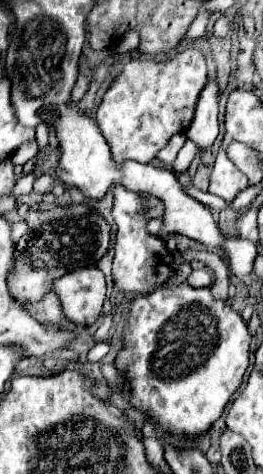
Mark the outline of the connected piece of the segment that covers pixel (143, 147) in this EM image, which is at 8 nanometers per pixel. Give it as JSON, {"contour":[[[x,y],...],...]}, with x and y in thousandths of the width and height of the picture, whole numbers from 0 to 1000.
{"contour":[[[734,97],[696,101],[658,127],[498,127],[392,203],[369,232],[369,262],[445,342],[574,342],[658,283],[703,278],[734,253],[734,232],[787,177],[779,118]]]}

